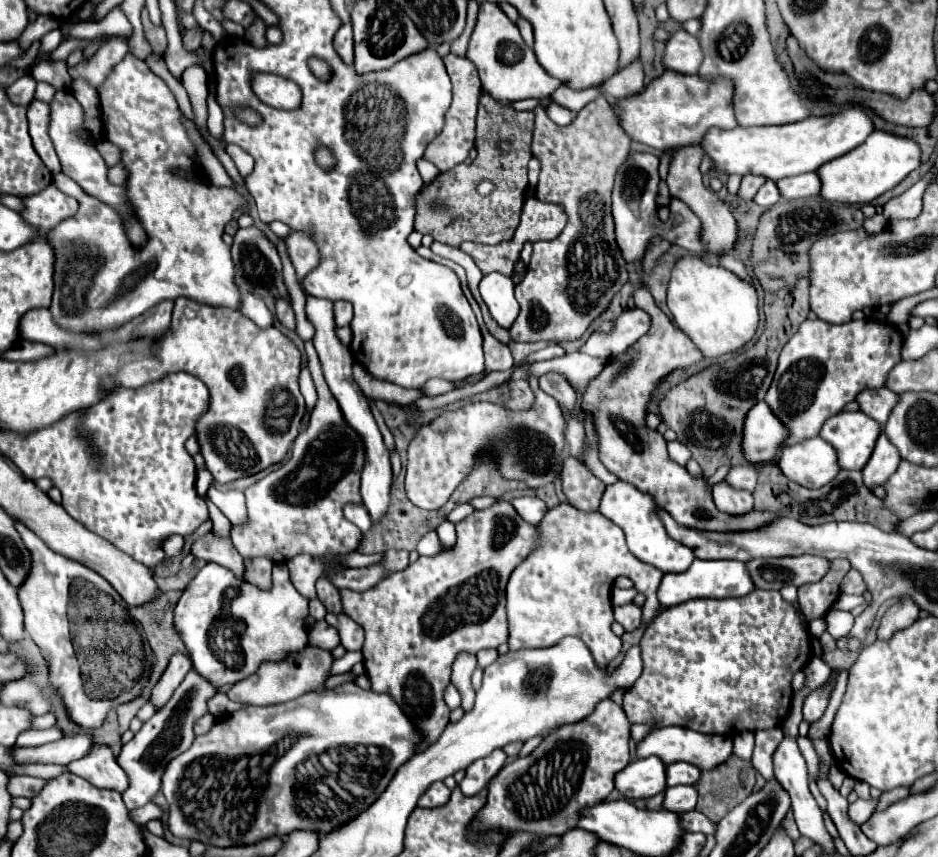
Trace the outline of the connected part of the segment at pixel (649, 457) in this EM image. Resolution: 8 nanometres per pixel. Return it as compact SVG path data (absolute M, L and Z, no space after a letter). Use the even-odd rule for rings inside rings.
M641 282L641 286L633 294L635 304L649 312L651 316L651 330L637 340L637 344L631 346L625 354L611 360L599 378L595 378L583 398L583 408L593 412L597 434L599 434L599 460L607 470L611 470L619 480L633 484L641 492L647 492L659 502L659 506L673 516L683 526L695 528L695 530L709 530L709 532L743 532L743 530L757 530L767 526L777 518L777 514L769 510L757 510L731 516L721 512L711 494L711 486L707 478L701 480L691 476L685 466L673 462L667 454L665 442L661 440L661 434L655 430L649 430L645 426L645 410L649 396L655 388L655 384L661 380L661 376L669 374L675 368L691 366L693 362L701 360L701 350L679 330L653 302L651 292ZM625 358L633 358L633 366L629 366L629 374L625 378L617 378L613 386L609 386L609 374L613 374L613 366L617 362L625 362Z

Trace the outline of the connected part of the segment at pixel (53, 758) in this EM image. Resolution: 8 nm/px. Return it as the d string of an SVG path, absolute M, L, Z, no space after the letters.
M75 734L69 738L61 738L49 744L21 748L11 746L9 754L13 762L29 764L29 762L45 762L45 764L69 764L89 752L89 746L93 746L93 738L87 734Z

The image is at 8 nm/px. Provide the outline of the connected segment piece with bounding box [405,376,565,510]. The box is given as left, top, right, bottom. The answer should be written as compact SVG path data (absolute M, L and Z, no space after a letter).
M530 376L527 381L535 393L535 410L509 412L497 404L473 402L457 412L445 412L433 424L419 428L419 434L407 450L409 462L405 478L407 496L415 506L423 510L441 508L457 484L471 472L475 454L491 444L497 450L497 464L503 476L523 480L529 488L549 484L557 478L563 464L565 420L557 400L541 390L538 379Z

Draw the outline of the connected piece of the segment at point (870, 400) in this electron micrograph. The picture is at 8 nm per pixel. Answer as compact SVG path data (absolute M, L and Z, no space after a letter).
M867 388L857 394L855 402L859 404L859 410L879 422L881 426L887 422L887 416L891 408L897 402L897 394L887 390L887 388Z

